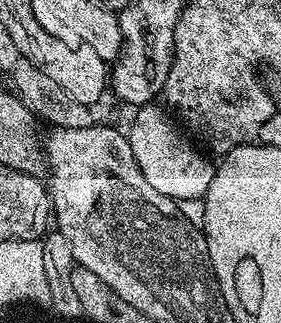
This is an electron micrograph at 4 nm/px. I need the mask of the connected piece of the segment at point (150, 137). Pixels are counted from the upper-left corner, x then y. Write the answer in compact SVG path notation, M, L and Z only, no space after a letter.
M156 102L139 105L135 109L136 117L132 125L126 128L130 150L134 150L134 162L138 162L138 170L142 170L146 182L150 182L158 194L166 194L166 198L177 202L199 201L210 190L210 182L216 173L213 161L207 160L209 157L177 127L173 117L158 105Z

